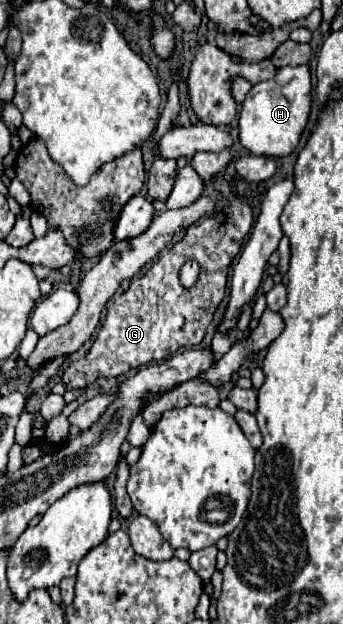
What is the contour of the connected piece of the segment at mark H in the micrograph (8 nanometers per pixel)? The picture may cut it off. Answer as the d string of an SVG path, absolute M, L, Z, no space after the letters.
M307 64L283 66L273 80L255 84L241 104L239 140L257 156L289 156L307 126L311 112L311 72Z

